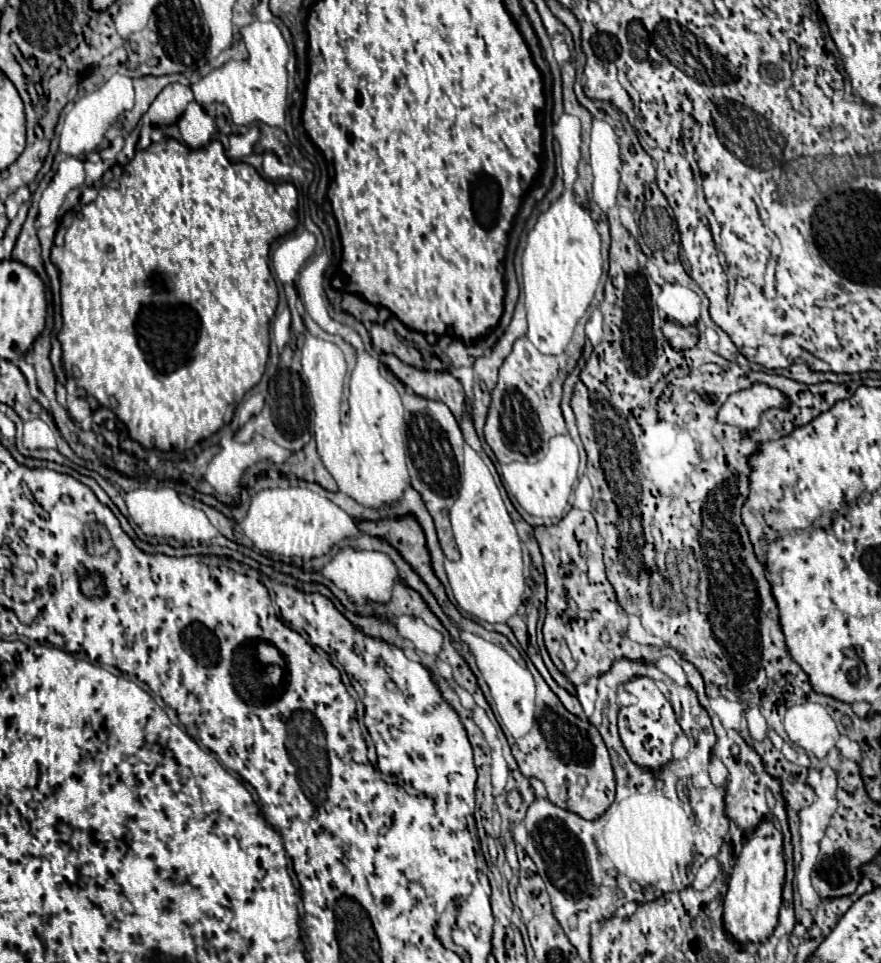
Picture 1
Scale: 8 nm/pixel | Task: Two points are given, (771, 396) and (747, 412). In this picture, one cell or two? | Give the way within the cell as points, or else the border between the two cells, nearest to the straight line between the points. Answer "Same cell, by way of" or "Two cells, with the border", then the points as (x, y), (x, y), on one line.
Same cell, by way of (758, 399)

